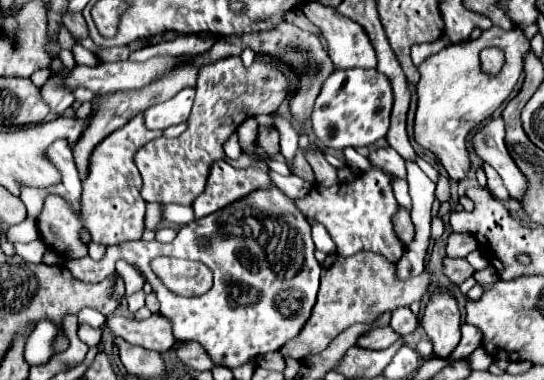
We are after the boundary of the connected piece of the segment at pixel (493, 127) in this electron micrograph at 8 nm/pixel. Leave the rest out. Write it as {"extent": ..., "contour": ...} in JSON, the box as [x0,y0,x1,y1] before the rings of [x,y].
{"extent":[472,118,526,200],"contour":[[[492,118],[472,136],[472,150],[484,164],[490,164],[500,174],[510,196],[514,200],[520,200],[522,190],[526,188],[526,180],[522,178],[520,170],[514,166],[514,162],[508,156],[508,150],[504,146],[502,118]]]}

